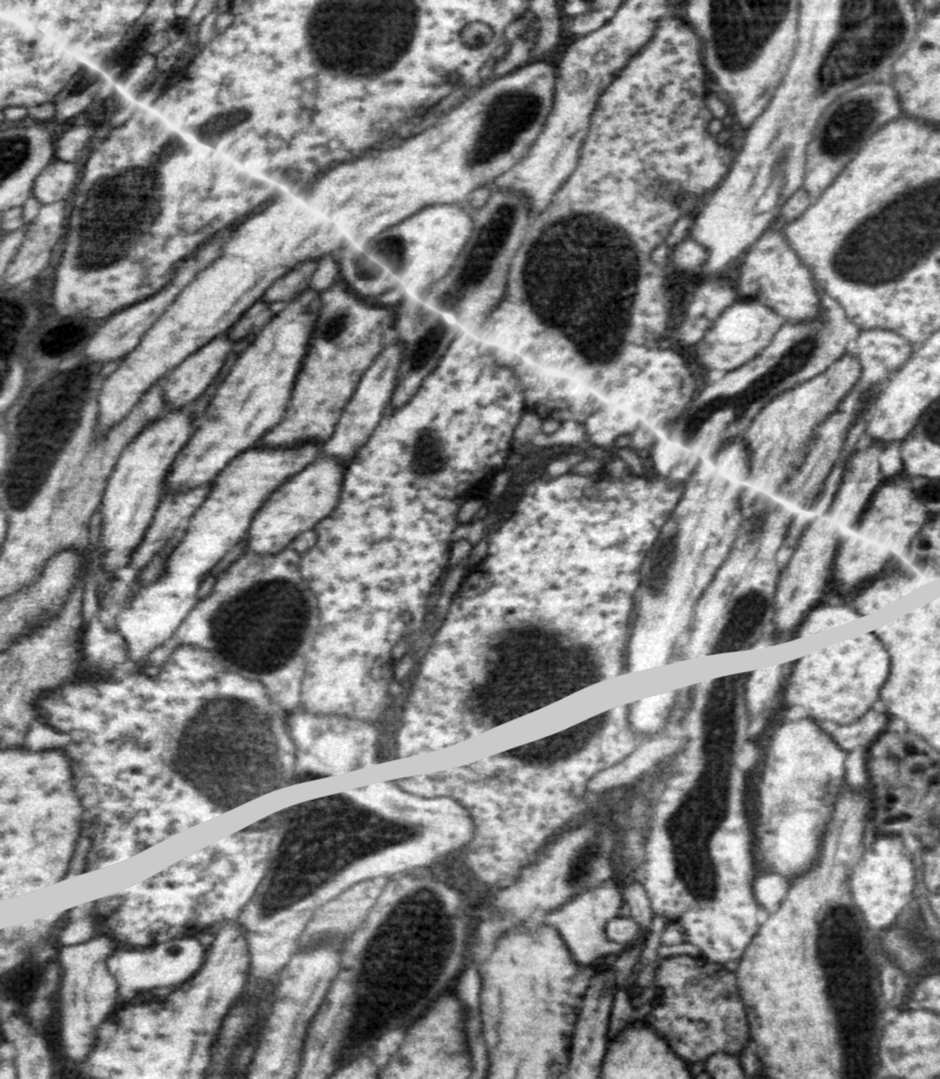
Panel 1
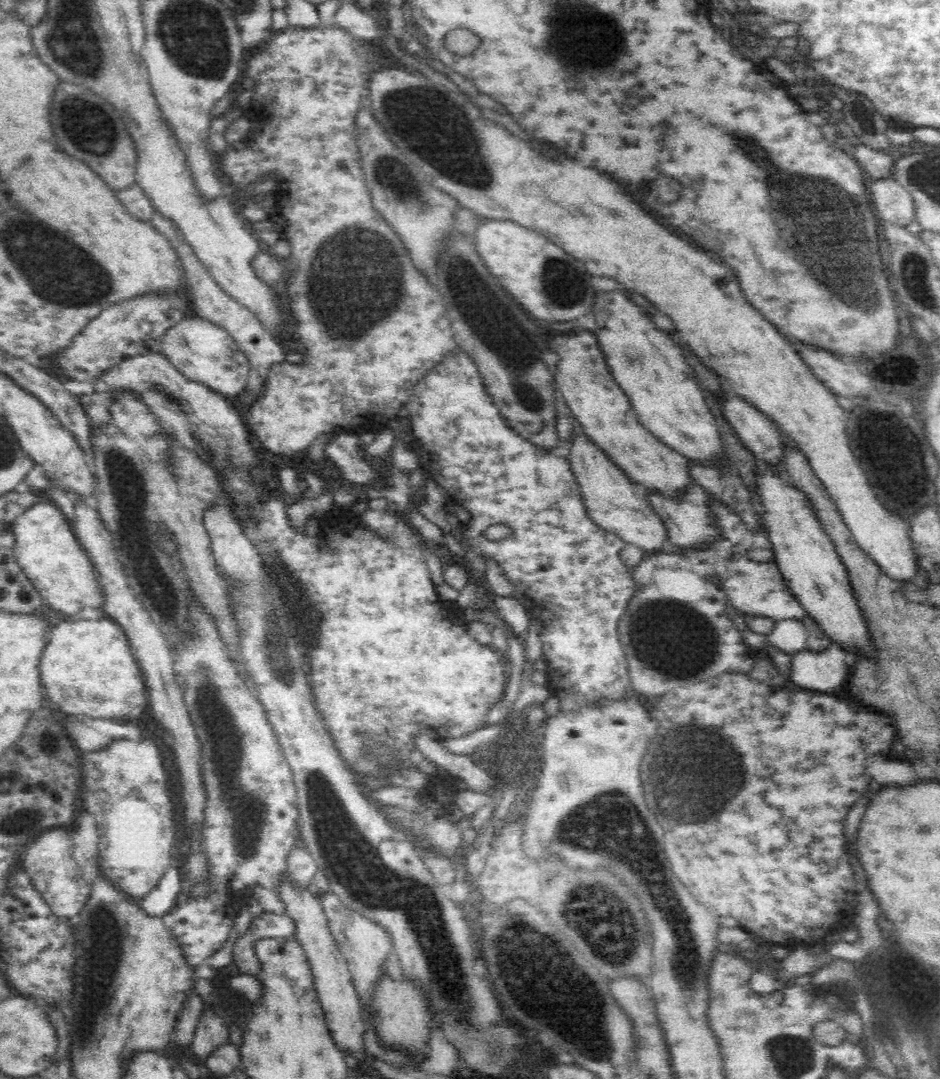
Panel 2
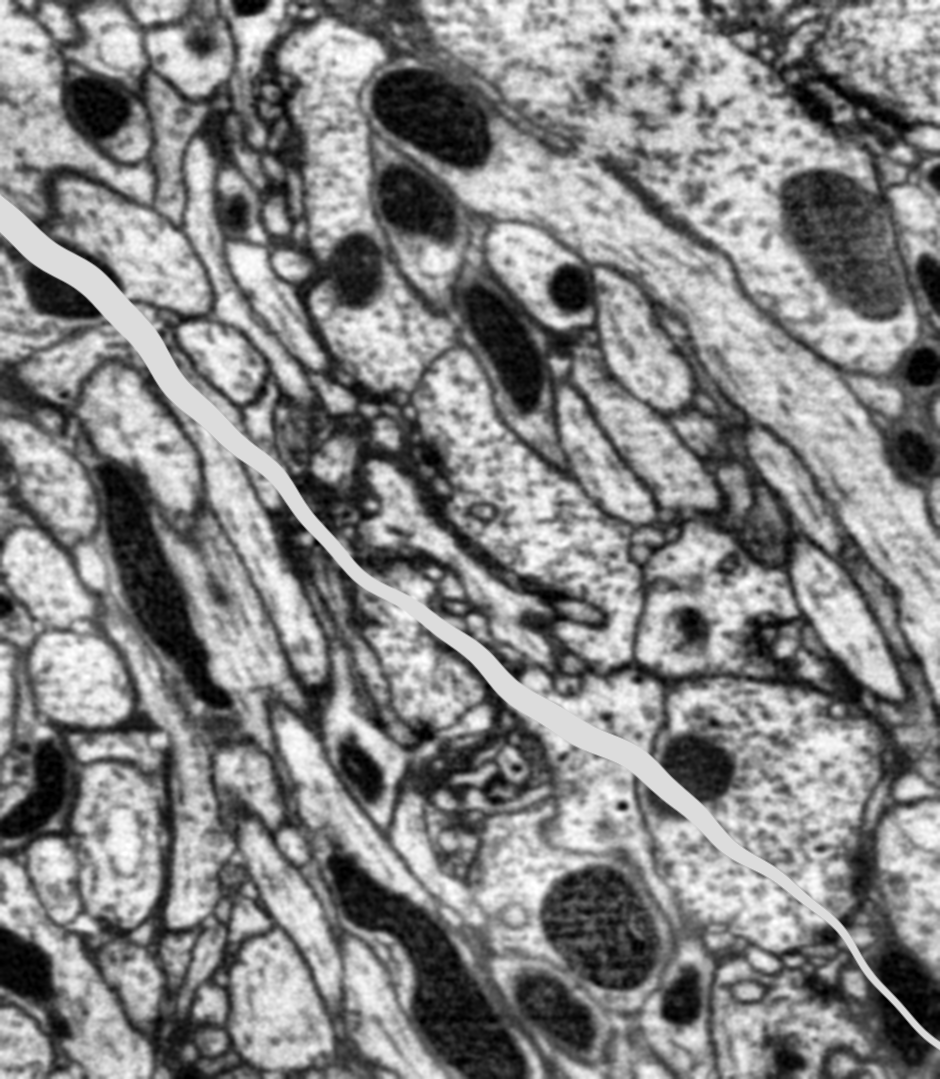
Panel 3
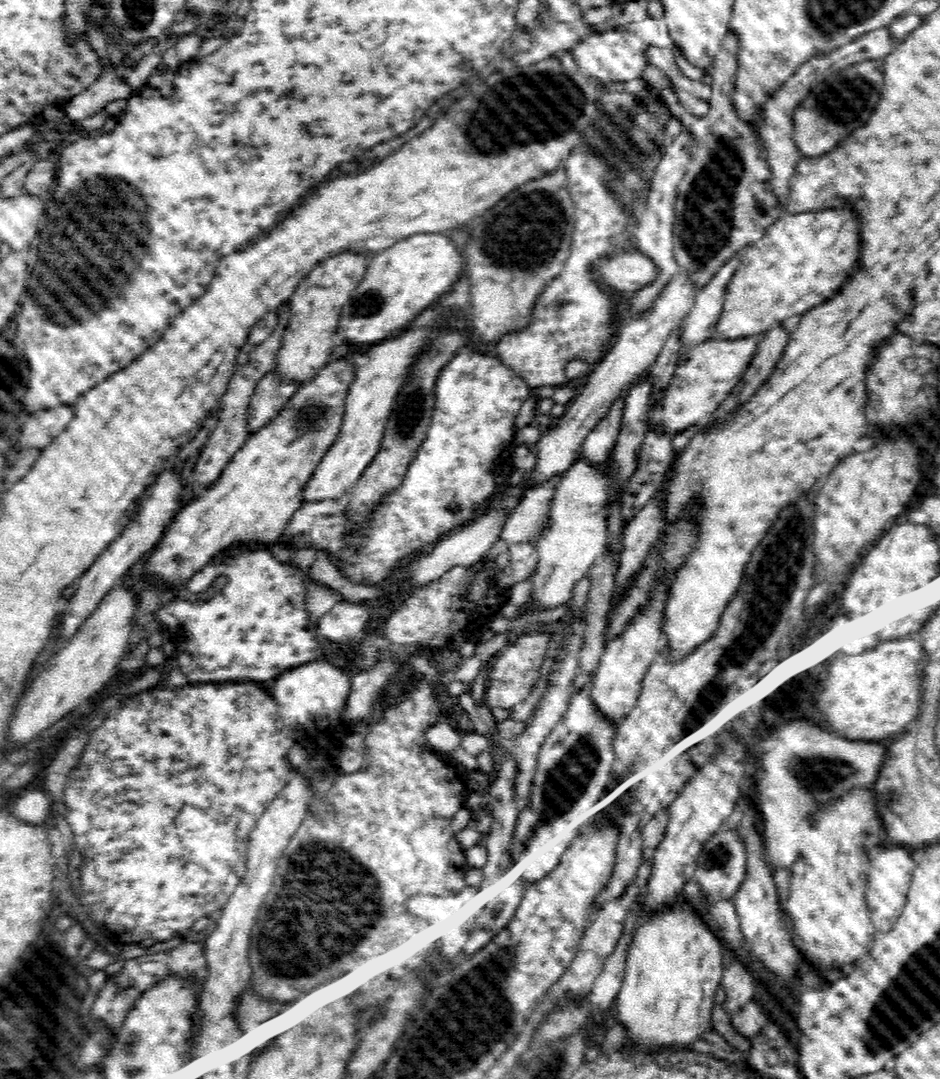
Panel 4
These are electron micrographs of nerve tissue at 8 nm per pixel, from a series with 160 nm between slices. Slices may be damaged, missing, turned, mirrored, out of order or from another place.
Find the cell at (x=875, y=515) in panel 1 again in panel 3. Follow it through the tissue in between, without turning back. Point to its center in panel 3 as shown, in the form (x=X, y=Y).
(x=44, y=577)

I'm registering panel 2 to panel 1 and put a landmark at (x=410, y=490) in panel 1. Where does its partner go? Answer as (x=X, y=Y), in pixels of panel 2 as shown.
(x=521, y=502)

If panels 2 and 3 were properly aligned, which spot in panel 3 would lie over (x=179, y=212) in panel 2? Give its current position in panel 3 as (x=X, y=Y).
(x=187, y=203)

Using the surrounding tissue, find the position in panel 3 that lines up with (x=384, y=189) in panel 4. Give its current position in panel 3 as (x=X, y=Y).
(x=561, y=183)

